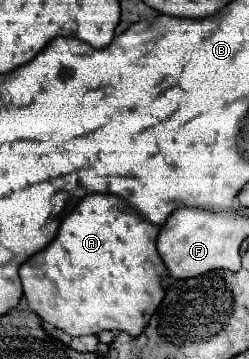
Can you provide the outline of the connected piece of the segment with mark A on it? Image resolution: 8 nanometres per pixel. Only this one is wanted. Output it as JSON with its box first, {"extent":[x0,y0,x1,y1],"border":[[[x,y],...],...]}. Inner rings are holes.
{"extent":[20,194,168,336],"border":[[[92,194],[84,198],[60,222],[56,238],[20,266],[30,310],[70,336],[98,334],[102,330],[138,336],[168,286],[168,272],[156,250],[158,232],[158,226],[128,212],[116,196]]]}

